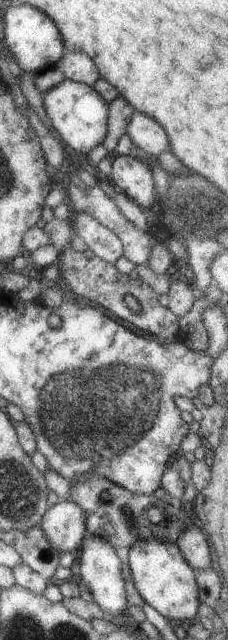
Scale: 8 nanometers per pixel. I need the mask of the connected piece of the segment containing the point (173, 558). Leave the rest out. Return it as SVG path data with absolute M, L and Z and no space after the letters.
M160 538L137 541L134 539L128 550L128 568L136 593L148 607L154 608L167 620L193 622L197 619L200 602L194 572L173 542L166 542Z

